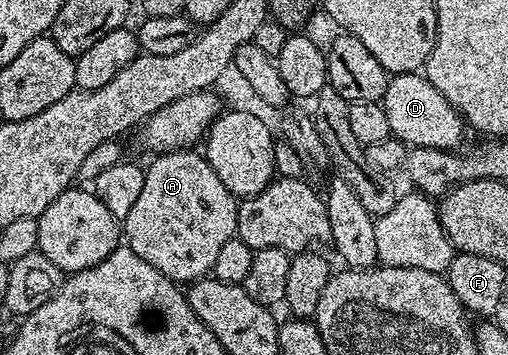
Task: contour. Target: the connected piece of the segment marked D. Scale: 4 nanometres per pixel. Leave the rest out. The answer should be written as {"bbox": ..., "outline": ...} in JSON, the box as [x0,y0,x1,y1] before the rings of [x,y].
{"bbox":[381,73,465,150],"outline":[[[422,73],[388,77],[381,105],[385,108],[392,135],[408,147],[455,150],[464,145],[465,123],[462,116],[451,107],[449,100],[445,100],[445,96],[441,96],[441,92],[437,92],[437,88],[433,88],[433,84],[429,84]]]}

